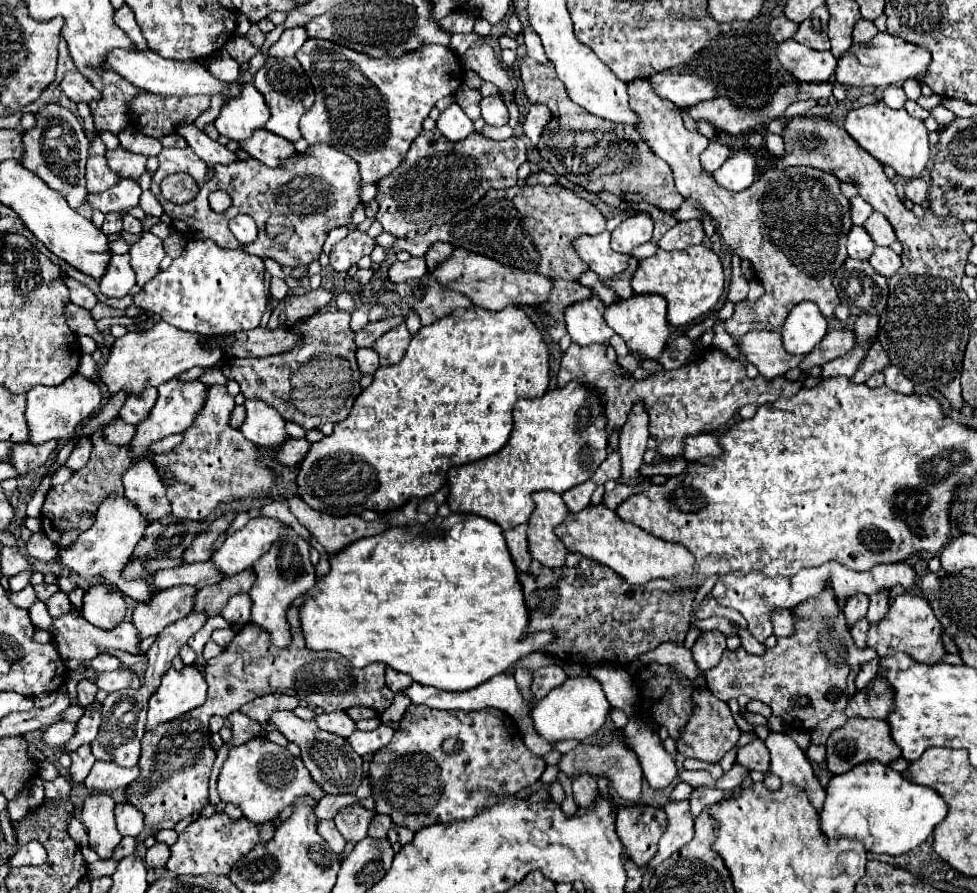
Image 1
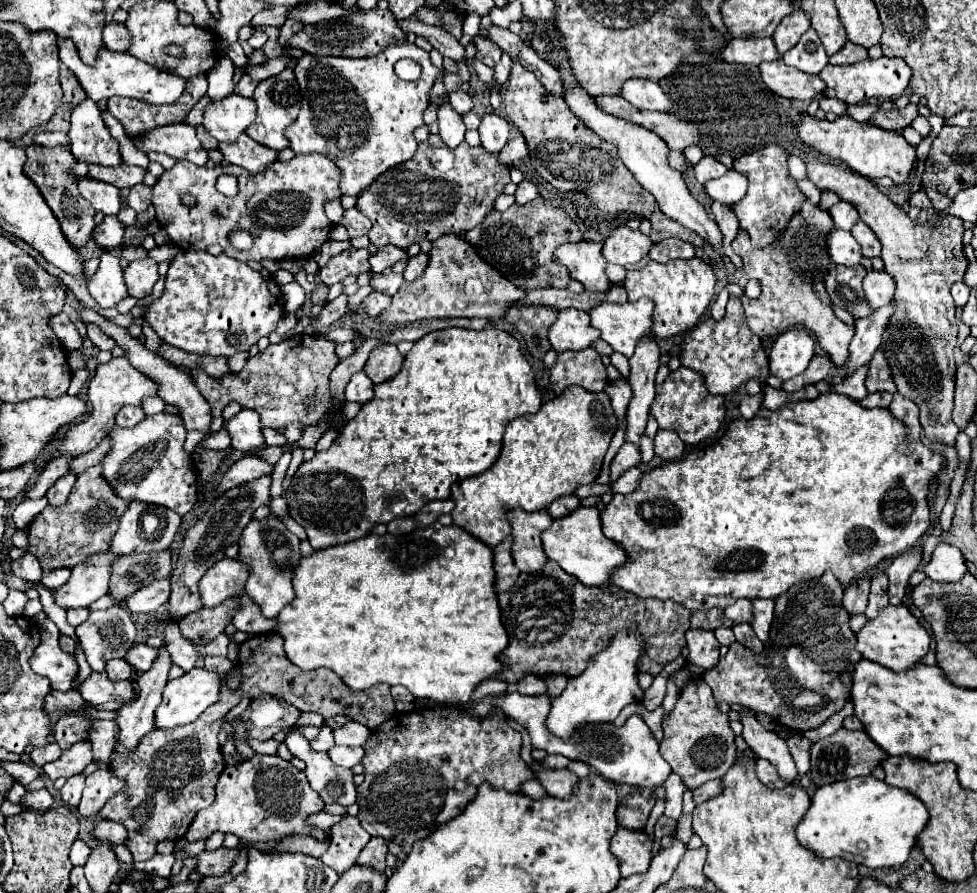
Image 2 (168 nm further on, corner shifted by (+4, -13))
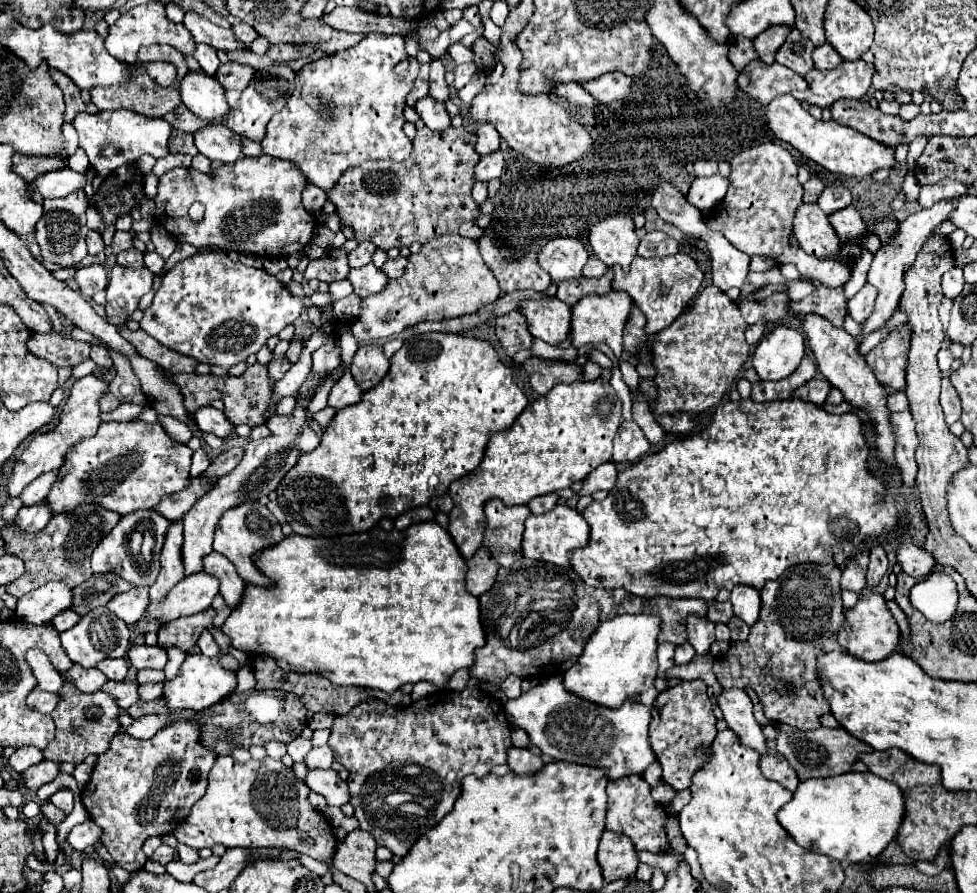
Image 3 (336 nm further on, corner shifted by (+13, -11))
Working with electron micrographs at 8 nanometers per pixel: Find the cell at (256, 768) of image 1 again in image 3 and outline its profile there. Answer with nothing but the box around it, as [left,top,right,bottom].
[174,756,336,860]

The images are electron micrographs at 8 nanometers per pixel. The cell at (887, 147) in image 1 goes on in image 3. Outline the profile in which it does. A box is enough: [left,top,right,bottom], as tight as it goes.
[766,94,896,176]

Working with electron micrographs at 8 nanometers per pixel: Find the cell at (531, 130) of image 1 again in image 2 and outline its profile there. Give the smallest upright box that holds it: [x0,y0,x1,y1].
[497,136,529,166]

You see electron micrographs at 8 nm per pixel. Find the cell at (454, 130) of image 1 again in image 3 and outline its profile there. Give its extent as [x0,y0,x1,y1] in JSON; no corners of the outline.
[416,96,450,132]

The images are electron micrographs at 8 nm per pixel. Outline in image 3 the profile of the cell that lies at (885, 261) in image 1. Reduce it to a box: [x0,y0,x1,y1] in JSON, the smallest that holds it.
[848,282,878,324]

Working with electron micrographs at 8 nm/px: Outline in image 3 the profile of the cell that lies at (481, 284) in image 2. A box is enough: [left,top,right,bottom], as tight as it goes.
[350,234,500,342]

